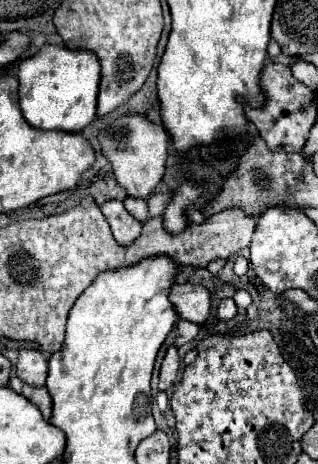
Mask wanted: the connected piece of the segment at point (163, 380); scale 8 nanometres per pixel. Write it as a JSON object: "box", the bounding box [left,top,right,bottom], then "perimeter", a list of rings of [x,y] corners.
{"box":[158,346,180,390],"perimeter":[[[170,346],[168,352],[166,352],[166,356],[164,356],[162,368],[160,368],[160,382],[158,382],[160,390],[168,390],[174,384],[178,368],[180,368],[180,360],[178,360],[176,346]]]}

